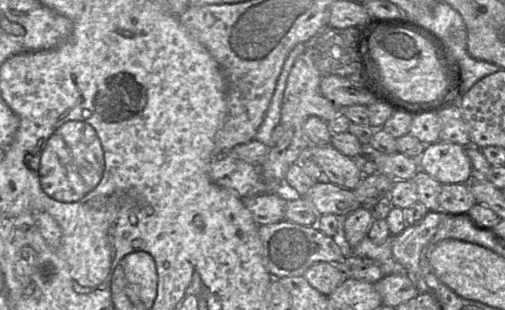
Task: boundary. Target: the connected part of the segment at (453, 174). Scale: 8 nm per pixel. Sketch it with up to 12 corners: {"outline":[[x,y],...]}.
{"outline":[[428,144],[419,169],[442,185],[472,179],[465,146]]}

